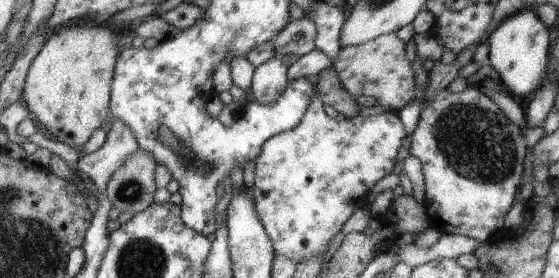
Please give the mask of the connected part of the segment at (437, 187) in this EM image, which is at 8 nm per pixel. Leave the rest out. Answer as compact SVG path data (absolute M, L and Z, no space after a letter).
M471 80L466 85L464 90L460 92L448 92L447 87L438 90L420 111L418 124L414 131L409 134L410 147L409 155L413 155L421 165L423 173L423 186L424 186L424 201L423 208L426 214L427 227L436 229L437 232L445 233L448 235L461 235L468 239L473 239L478 243L484 243L491 239L498 238L502 233L502 223L506 212L511 208L512 202L515 202L514 197L517 194L518 185L522 174L522 163L524 162L524 155L526 154L526 144L524 143L524 130L518 128L516 124L512 124L500 111L500 108L490 100L489 95L480 87L479 82Z

